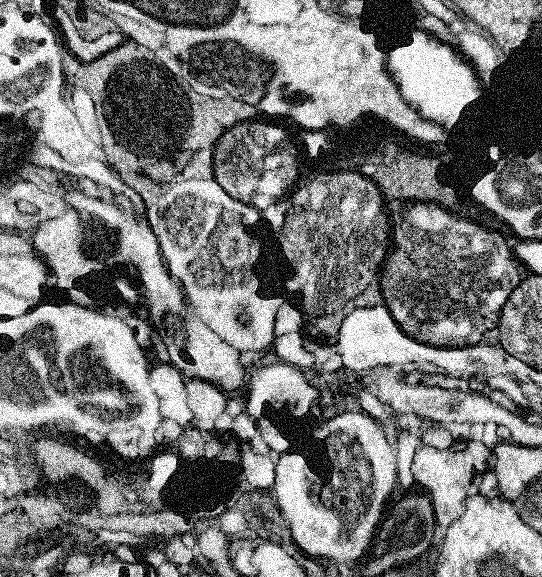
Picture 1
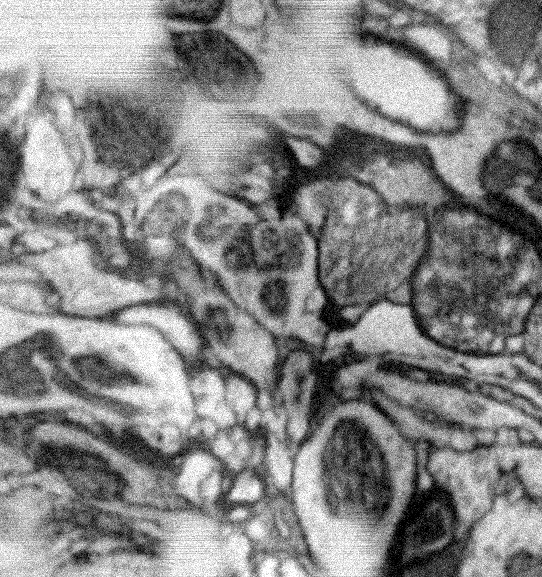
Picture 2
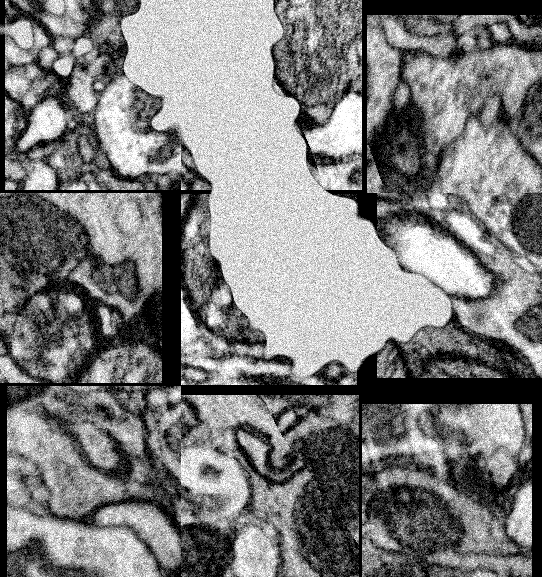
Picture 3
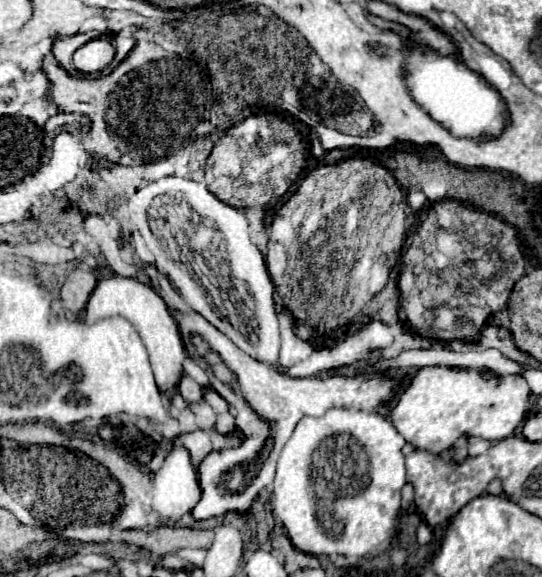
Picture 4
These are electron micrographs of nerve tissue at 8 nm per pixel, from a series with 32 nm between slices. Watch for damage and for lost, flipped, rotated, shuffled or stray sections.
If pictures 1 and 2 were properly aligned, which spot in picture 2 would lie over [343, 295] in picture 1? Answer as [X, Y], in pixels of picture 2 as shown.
[373, 289]

